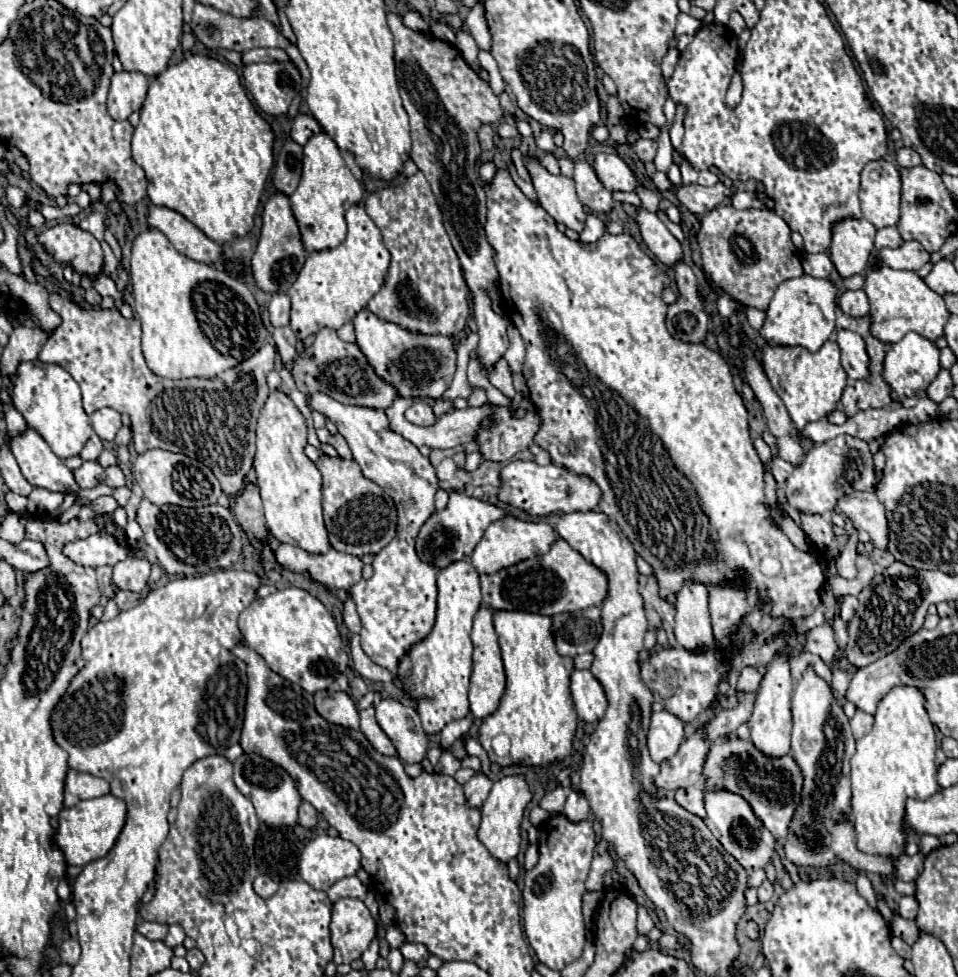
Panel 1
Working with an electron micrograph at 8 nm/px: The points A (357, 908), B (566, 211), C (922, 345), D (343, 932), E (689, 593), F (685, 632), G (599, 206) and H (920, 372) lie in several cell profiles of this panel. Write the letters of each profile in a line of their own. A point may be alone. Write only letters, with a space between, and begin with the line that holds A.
A D
B
C H
E F
G

